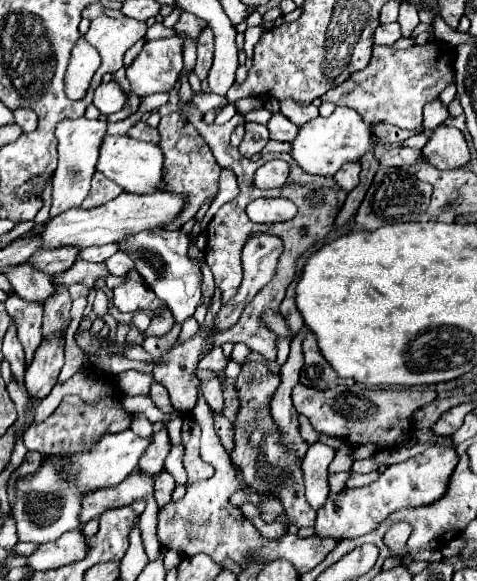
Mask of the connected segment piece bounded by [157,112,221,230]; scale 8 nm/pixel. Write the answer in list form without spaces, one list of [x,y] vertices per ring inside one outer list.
[[[179,112],[163,116],[157,130],[159,130],[159,148],[165,156],[163,192],[179,192],[179,194],[187,196],[187,208],[183,210],[183,214],[179,214],[179,220],[175,220],[175,224],[171,224],[171,228],[169,228],[169,230],[181,230],[181,226],[197,214],[197,210],[203,206],[203,202],[207,198],[215,198],[221,166],[215,162],[209,146],[199,136],[199,132],[185,120],[179,122]]]

